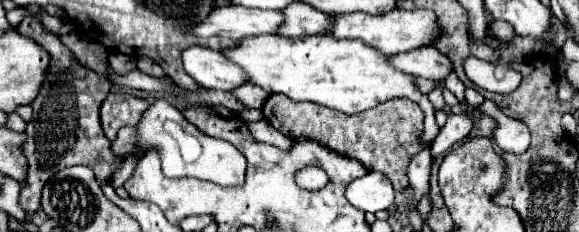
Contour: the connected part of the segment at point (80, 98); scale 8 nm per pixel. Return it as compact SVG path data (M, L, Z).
M31 16L23 18L21 24L17 26L17 32L25 38L35 40L51 56L39 94L31 102L33 118L25 130L27 140L21 146L27 158L27 176L25 176L25 182L21 184L19 206L25 210L27 216L31 216L39 210L41 186L57 170L63 170L65 166L73 166L73 164L85 164L93 168L95 178L99 182L105 182L109 180L109 174L113 174L113 166L117 166L119 158L113 156L109 148L111 142L105 138L101 130L101 120L99 120L99 108L111 90L111 82L103 74L83 66L73 56L73 52L69 52L61 44L61 40L55 34L47 32L41 26L37 18L31 18Z

